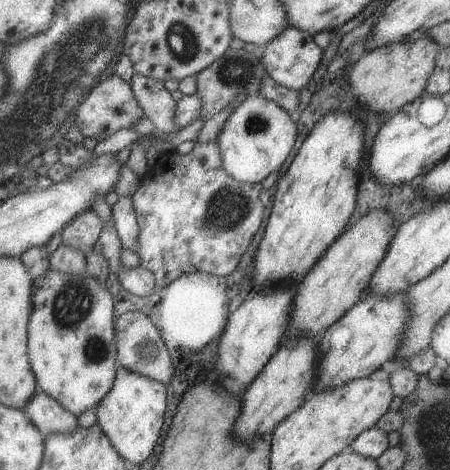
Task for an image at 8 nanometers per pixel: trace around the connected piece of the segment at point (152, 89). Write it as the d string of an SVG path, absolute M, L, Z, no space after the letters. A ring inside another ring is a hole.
M133 73L129 84L138 105L156 131L167 134L179 130L173 122L175 102L163 82Z

